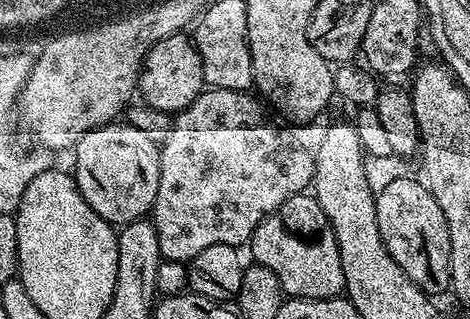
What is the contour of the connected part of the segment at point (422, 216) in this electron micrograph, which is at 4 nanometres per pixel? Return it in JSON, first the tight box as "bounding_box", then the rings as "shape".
{"bounding_box":[374,176,451,295],"shape":[[[413,176],[393,180],[384,191],[380,191],[374,199],[376,203],[376,223],[380,227],[380,239],[384,239],[384,247],[392,259],[424,292],[437,295],[451,288],[450,283],[450,236],[448,223],[444,219],[444,211],[440,211],[440,203],[431,195],[429,188],[421,180],[413,181]]]}

